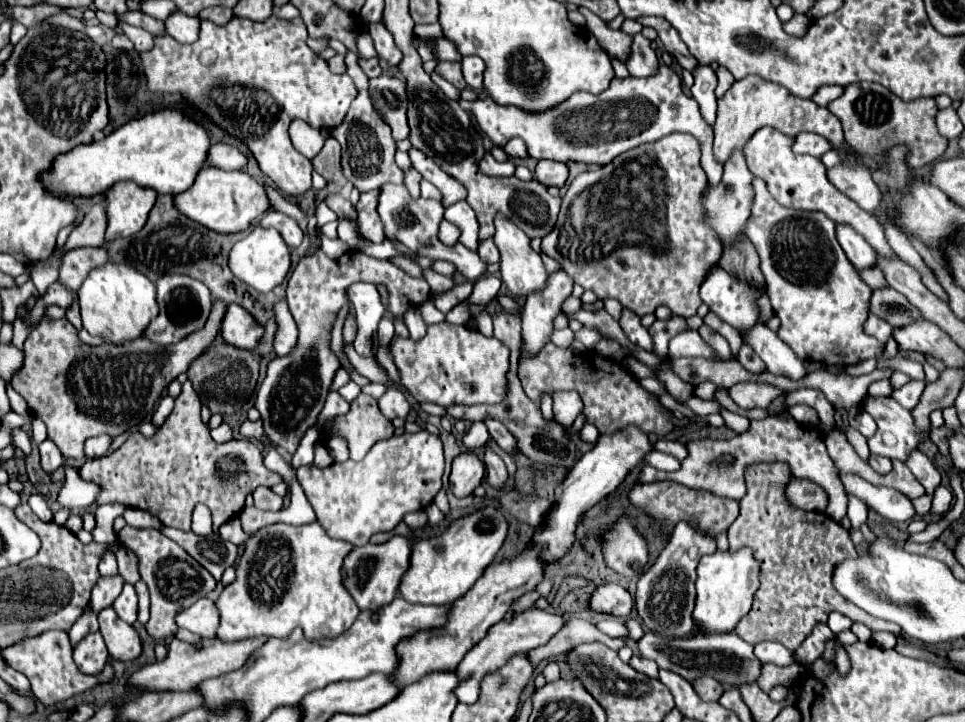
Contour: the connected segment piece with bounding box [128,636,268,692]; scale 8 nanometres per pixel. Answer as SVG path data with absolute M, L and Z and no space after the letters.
M258 636L258 638L246 638L246 640L236 640L236 642L224 642L220 638L206 640L206 646L200 644L188 644L178 638L174 638L168 646L168 656L160 662L146 664L140 668L136 674L130 676L128 684L138 684L144 690L192 690L200 682L208 678L216 678L220 674L234 672L246 664L246 660L264 644L268 642L268 636Z

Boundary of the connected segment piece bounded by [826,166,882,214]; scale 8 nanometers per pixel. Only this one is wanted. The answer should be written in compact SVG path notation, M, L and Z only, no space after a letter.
M834 166L826 170L826 178L838 192L848 196L868 214L874 214L874 210L880 206L882 194L878 192L876 184L870 182L870 174L862 172L862 168Z

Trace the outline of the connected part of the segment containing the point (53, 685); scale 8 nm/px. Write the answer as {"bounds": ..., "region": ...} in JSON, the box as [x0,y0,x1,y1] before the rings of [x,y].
{"bounds":[2,630,114,706],"region":[[[50,630],[42,636],[26,638],[26,640],[20,640],[16,644],[8,646],[8,648],[2,648],[2,658],[6,660],[6,664],[10,668],[22,672],[30,680],[34,698],[38,702],[42,702],[44,706],[60,706],[68,698],[82,694],[94,686],[108,684],[114,678],[114,668],[110,662],[106,662],[104,670],[96,676],[80,672],[72,660],[72,644],[70,644],[68,632],[62,632],[62,630]]]}

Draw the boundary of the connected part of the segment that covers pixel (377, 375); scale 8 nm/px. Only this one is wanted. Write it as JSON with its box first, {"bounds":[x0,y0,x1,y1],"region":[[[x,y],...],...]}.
{"bounds":[344,344,388,386],"region":[[[353,344],[346,345],[344,347],[344,351],[346,356],[350,358],[352,366],[354,366],[362,376],[366,376],[370,382],[380,382],[380,384],[388,386],[386,372],[376,364],[376,360],[374,360],[374,358],[362,358],[362,356],[358,356],[358,354],[356,354],[356,350],[354,350]]]}

